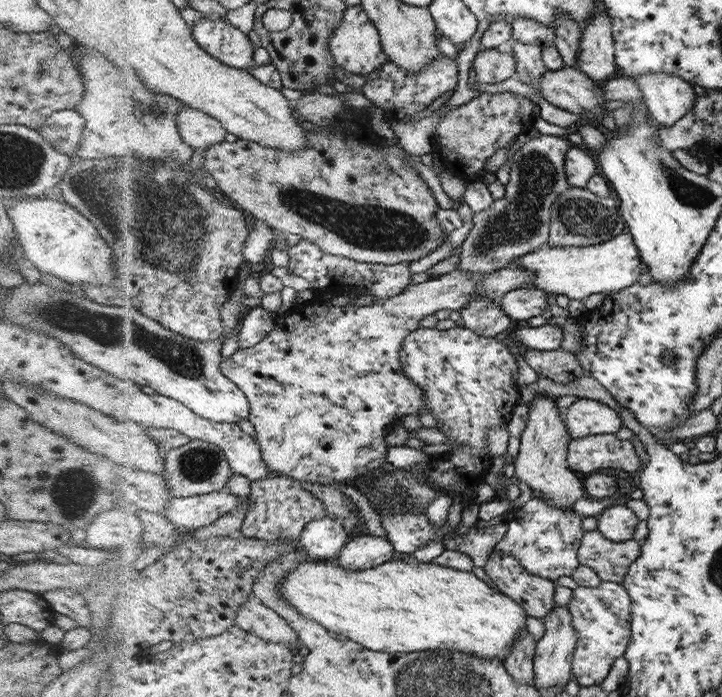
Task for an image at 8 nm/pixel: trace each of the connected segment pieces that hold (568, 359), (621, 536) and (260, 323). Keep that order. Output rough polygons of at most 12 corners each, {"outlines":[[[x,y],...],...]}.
{"outlines":[[[561,347],[522,357],[538,376],[560,384],[584,373],[576,354]],[[626,506],[608,507],[597,529],[614,542],[630,540],[636,514]],[[269,310],[248,312],[239,329],[242,351],[276,330],[280,316]]]}

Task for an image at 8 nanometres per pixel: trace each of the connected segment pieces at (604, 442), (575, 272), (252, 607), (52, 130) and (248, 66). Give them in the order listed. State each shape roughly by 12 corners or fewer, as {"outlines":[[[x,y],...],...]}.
{"outlines":[[[616,433],[573,438],[569,463],[600,468],[636,472],[632,441]],[[627,233],[590,247],[514,258],[531,287],[582,302],[633,287],[642,260]],[[258,600],[243,606],[237,624],[275,643],[300,639],[286,617]],[[75,109],[53,112],[37,131],[71,156],[85,118]],[[202,17],[198,42],[218,60],[252,71],[256,48],[247,32]]]}

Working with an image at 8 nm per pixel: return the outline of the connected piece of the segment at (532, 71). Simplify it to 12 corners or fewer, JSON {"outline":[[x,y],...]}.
{"outline":[[514,39],[520,80],[541,95],[546,68],[539,46]]}

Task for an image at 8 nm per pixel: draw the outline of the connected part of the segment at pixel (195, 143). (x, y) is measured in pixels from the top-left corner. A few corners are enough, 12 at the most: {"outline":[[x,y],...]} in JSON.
{"outline":[[182,107],[178,124],[195,149],[226,140],[225,125],[210,113]]}

